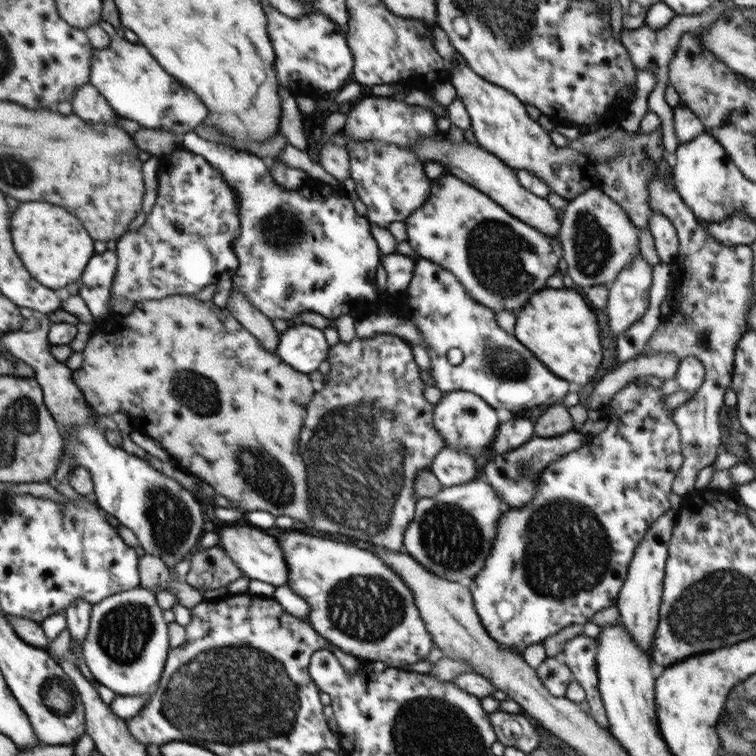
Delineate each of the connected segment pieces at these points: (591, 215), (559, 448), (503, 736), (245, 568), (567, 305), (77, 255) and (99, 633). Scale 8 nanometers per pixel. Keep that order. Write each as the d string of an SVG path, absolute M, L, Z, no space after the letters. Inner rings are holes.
M596 185L584 190L574 200L569 201L564 211L564 218L560 221L558 239L563 249L563 258L568 264L567 274L572 281L580 287L609 285L614 282L618 273L634 262L634 256L640 254L639 230L630 221L627 212L612 200L602 189Z
M570 430L560 436L552 438L532 437L528 442L520 445L506 454L496 454L489 459L488 464L483 469L483 474L497 493L502 502L510 507L521 507L532 502L536 496L536 478L551 463L560 457L582 448L590 441L589 436L582 434L578 430Z
M498 711L490 714L490 722L496 733L497 742L505 748L513 747L526 754L540 749L540 734L537 726L526 714Z
M247 523L225 525L216 531L220 535L219 544L236 566L252 580L262 580L272 586L284 586L289 582L289 566L277 538L265 533L262 529L249 526Z
M569 289L540 290L516 315L515 337L552 374L580 386L594 380L603 359L598 321L579 293Z
M22 202L10 220L12 242L14 242L14 248L16 248L22 264L46 288L64 288L66 284L76 282L85 272L84 268L86 268L88 260L91 261L95 256L94 240L92 240L92 236L88 236L89 232L85 230L85 226L80 224L80 220L76 216L71 211L66 210L65 207L54 203Z
M139 585L92 605L89 629L82 642L84 660L95 680L113 690L116 695L138 696L152 693L164 672L171 648L168 624L164 621L163 610L156 602L155 595L156 592Z

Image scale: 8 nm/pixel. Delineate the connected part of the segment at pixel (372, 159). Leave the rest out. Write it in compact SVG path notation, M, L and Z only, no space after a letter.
M362 141L349 144L350 174L355 182L356 196L366 205L365 218L380 228L392 222L403 222L410 213L421 208L429 199L433 180L428 178L425 164L408 149L383 141Z

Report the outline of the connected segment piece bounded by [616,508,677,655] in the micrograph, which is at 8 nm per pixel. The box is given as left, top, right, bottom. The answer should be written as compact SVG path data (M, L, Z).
M670 508L647 530L641 543L636 547L633 559L617 598L620 621L636 643L646 654L653 649L654 637L659 623L659 610L663 595L665 564L668 560L669 542L677 521L677 511Z

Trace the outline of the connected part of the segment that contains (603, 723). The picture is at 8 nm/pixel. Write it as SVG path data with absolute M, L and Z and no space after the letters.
M578 635L569 642L566 642L560 658L570 667L574 681L579 682L585 690L586 702L590 704L590 715L594 721L598 722L600 729L609 731L609 722L607 720L604 703L601 700L601 694L598 688L598 675L596 668L597 640L588 638L586 635Z

